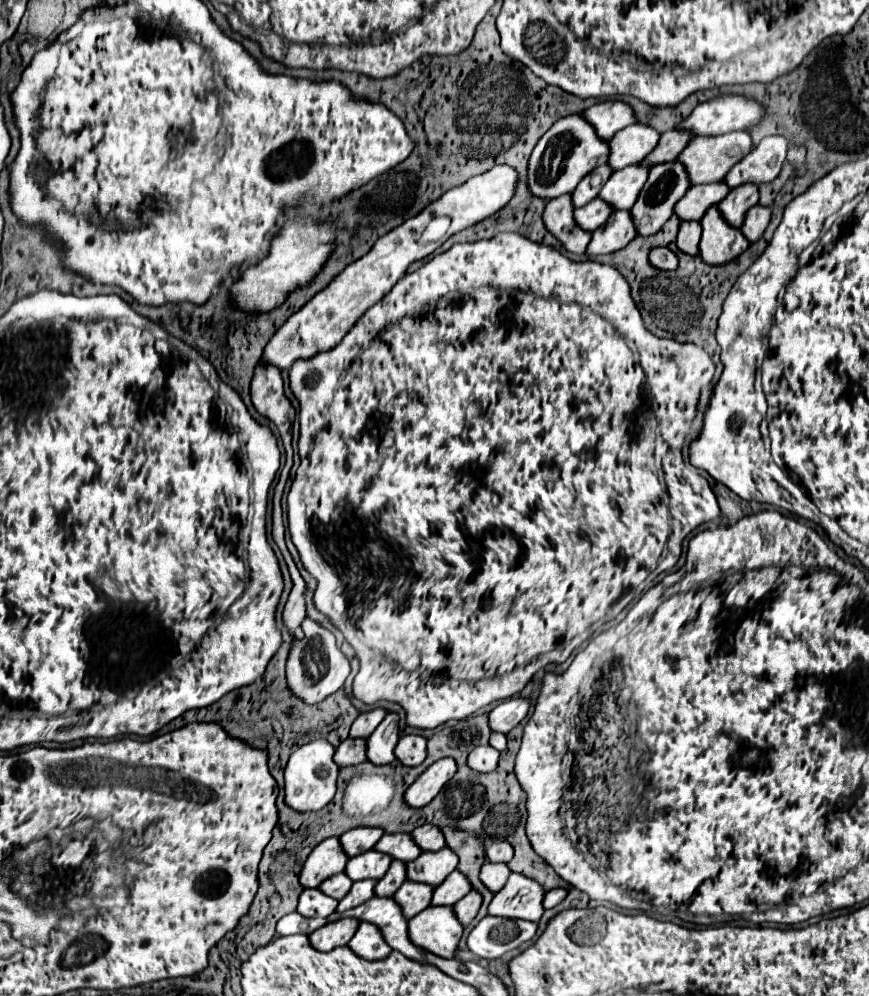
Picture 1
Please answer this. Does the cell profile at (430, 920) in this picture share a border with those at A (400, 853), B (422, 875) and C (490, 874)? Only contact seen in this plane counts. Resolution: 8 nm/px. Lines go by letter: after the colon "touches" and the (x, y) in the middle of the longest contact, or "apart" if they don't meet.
A: apart
B: apart
C: apart

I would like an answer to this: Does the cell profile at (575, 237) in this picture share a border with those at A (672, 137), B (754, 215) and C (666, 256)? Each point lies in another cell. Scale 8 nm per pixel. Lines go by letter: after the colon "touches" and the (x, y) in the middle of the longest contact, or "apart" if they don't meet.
A: apart
B: apart
C: apart

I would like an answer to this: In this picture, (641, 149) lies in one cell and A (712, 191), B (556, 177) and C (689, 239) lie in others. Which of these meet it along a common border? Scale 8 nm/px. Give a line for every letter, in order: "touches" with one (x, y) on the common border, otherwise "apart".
A: apart
B: touches (608, 153)
C: apart

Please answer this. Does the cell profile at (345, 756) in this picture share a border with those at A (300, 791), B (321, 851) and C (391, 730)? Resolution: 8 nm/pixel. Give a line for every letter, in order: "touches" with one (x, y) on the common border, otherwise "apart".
A: touches (334, 761)
B: apart
C: touches (365, 749)

